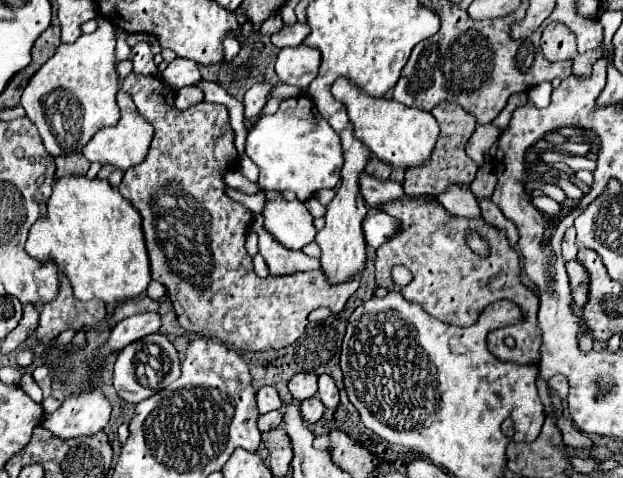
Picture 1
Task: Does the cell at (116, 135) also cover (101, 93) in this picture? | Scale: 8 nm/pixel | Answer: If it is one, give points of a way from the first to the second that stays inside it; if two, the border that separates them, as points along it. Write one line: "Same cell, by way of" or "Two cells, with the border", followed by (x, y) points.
Two cells, with the border (81, 152), (99, 130), (115, 126), (119, 122), (120, 108), (116, 97), (120, 90)

